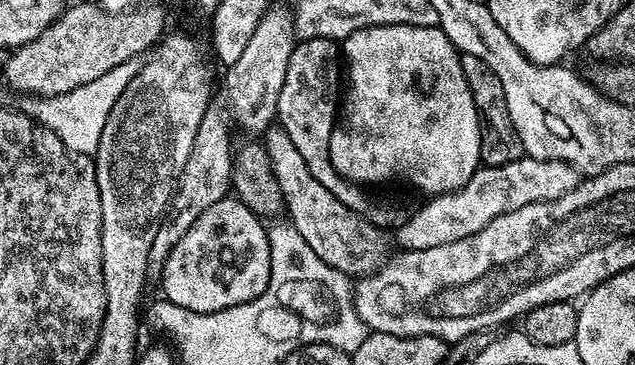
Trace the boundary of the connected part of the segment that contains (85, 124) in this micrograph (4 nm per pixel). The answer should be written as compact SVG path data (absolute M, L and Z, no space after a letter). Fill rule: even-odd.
M131 62L120 63L120 67L112 67L100 79L92 79L92 83L84 83L72 91L64 91L64 95L52 95L51 97L35 97L22 95L17 98L16 108L20 113L27 113L33 121L38 121L48 131L52 131L64 143L64 147L71 149L73 153L93 157L100 143L100 135L104 123L110 114L110 108L116 103L119 95L120 80L131 76Z

